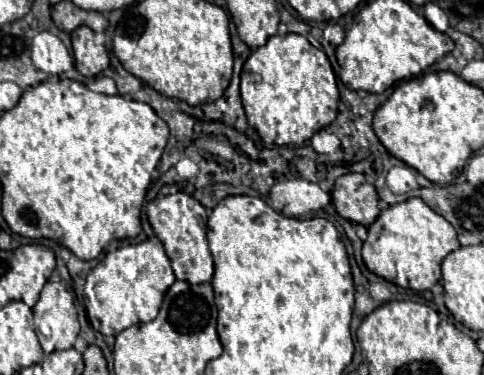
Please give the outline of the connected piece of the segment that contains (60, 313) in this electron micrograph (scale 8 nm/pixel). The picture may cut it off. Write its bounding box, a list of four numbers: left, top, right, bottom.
[33,272,79,352]

